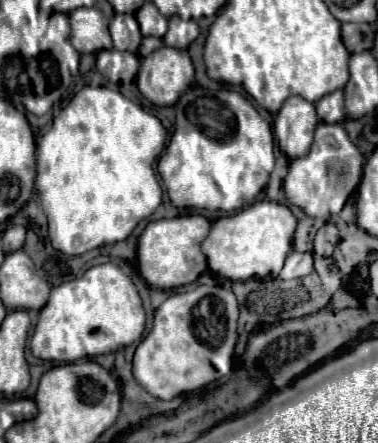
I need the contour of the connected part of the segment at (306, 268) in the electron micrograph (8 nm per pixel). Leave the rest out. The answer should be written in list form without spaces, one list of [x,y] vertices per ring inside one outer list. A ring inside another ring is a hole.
[[[290,252],[282,272],[280,272],[280,278],[282,280],[294,280],[294,278],[304,278],[308,276],[310,272],[314,270],[314,264],[312,264],[312,254],[310,252]]]

